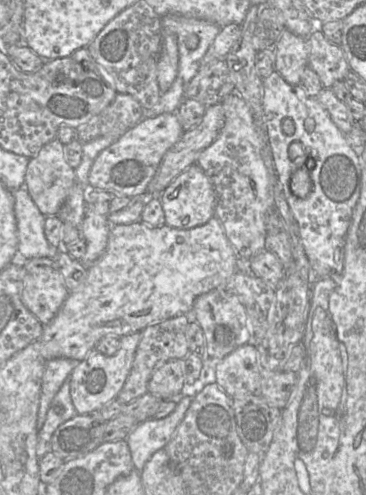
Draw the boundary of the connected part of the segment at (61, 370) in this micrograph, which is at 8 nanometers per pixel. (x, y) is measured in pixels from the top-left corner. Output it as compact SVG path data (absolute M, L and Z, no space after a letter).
M54 358L46 362L42 377L41 394L37 415L37 432L42 428L48 409L55 395L78 362L67 358Z

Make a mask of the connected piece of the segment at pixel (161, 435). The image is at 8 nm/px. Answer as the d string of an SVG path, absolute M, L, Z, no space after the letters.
M188 390L187 394L177 398L177 406L170 415L163 419L150 418L143 421L129 433L125 440L135 470L141 472L151 456L169 443L190 407L194 394Z

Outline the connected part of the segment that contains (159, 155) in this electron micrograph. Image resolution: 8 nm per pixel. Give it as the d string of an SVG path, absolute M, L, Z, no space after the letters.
M177 113L142 118L97 156L89 173L90 189L116 192L132 199L145 196L148 184L155 176L164 155L179 141L183 133Z

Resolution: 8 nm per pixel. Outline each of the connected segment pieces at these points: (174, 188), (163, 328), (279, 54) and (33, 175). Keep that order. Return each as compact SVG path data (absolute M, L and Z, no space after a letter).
M193 164L177 176L160 195L165 214L165 224L176 229L191 229L206 224L215 217L217 195L214 186L197 164Z
M179 315L148 326L141 331L141 340L137 346L127 379L116 397L117 401L122 404L128 404L148 393L148 382L159 366L167 361L185 359L188 356L190 350L187 341L187 328L190 321L191 315Z
M286 29L274 51L275 71L290 85L300 85L303 71L308 66L308 57L308 39Z
M54 139L30 159L24 187L47 217L57 216L75 183L76 169L65 159L65 146Z

